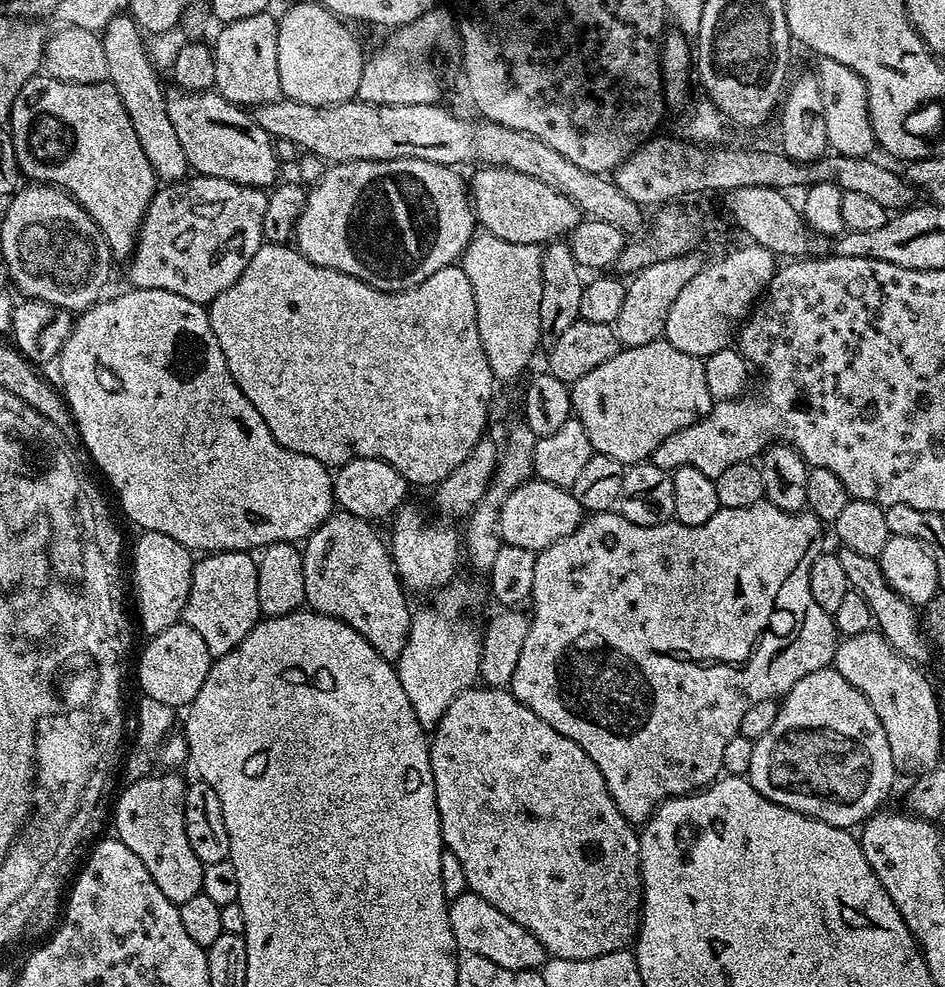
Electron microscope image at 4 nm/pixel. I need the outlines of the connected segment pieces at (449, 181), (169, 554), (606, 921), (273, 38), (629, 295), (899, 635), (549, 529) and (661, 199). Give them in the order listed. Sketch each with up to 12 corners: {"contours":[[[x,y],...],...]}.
{"contours":[[[422,158],[332,164],[294,244],[405,292],[478,232],[469,185]],[[139,533],[132,578],[140,628],[151,638],[181,623],[193,553]],[[508,688],[431,733],[468,891],[558,960],[625,951],[640,837]],[[271,11],[223,25],[216,86],[255,110],[281,99]],[[696,254],[654,262],[627,281],[614,325],[623,347],[661,339]],[[841,547],[851,591],[879,633],[923,662],[929,641],[917,609],[888,585],[875,556]],[[530,478],[500,511],[504,544],[537,553],[585,519],[571,490]],[[660,135],[612,176],[643,208],[687,192],[822,182],[889,210],[911,180],[868,156],[807,164],[780,150],[720,148]]]}

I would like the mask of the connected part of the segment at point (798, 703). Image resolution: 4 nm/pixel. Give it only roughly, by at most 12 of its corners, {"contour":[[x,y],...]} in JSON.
{"contour":[[829,666],[783,697],[747,779],[852,830],[898,773],[874,706]]}

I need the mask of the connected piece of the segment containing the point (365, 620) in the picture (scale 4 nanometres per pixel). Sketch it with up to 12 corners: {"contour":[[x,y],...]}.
{"contour":[[340,510],[303,541],[304,602],[382,658],[414,608],[385,537]]}

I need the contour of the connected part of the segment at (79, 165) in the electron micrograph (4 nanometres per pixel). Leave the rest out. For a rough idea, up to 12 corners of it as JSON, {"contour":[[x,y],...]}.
{"contour":[[37,74],[12,104],[29,181],[131,257],[158,177],[110,82]]}

